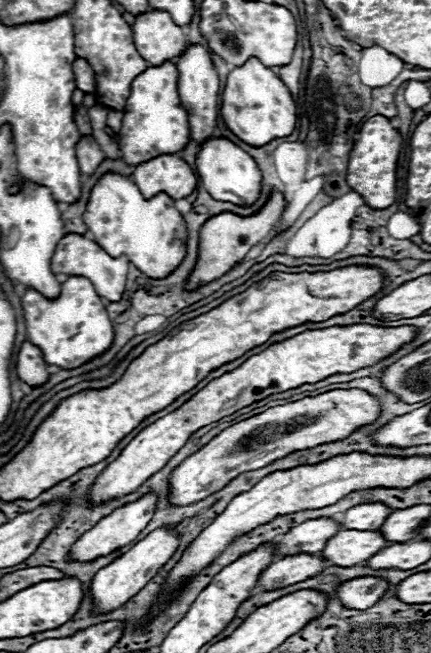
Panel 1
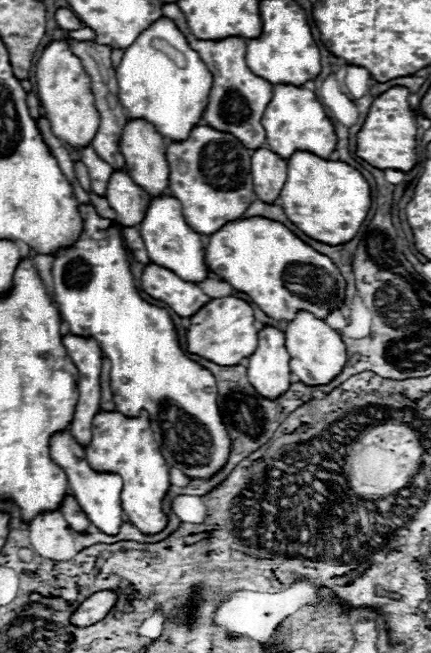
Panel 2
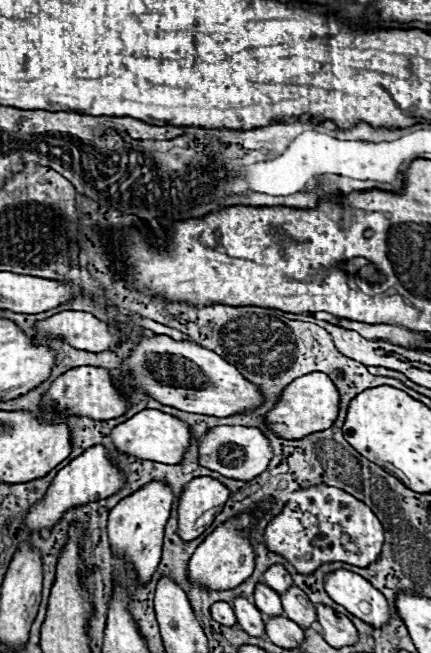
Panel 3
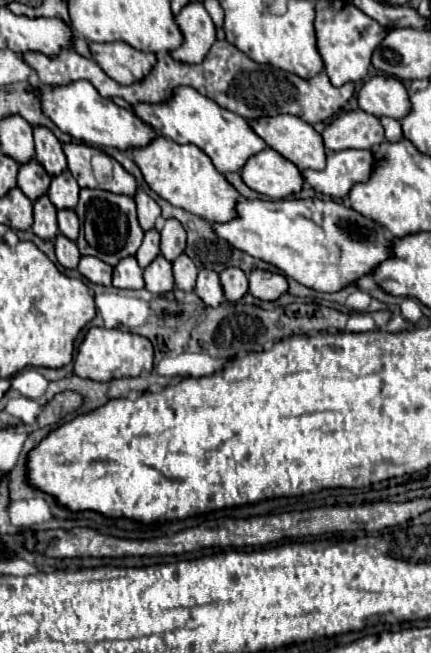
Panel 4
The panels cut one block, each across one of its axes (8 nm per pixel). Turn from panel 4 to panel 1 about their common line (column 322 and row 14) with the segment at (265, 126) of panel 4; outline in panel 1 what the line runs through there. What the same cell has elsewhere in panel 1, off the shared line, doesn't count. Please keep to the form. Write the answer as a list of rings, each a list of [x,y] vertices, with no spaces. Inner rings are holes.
[[[146,12],[136,16],[132,32],[136,50],[146,62],[150,62],[150,66],[160,66],[174,60],[188,48],[182,28],[176,26],[166,12]]]

